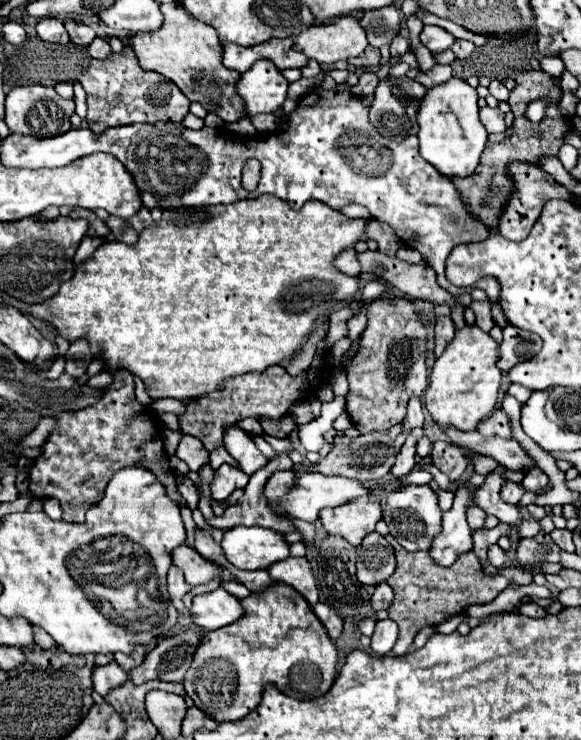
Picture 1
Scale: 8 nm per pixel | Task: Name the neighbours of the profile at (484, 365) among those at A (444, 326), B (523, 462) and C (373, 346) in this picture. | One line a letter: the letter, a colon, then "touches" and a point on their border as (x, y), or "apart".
A: touches (447, 344)
B: touches (459, 430)
C: touches (427, 386)

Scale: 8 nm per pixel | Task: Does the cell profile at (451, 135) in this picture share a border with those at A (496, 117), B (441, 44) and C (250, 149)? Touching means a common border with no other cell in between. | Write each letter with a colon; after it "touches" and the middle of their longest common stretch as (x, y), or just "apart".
A: touches (482, 122)
B: apart
C: touches (435, 168)

